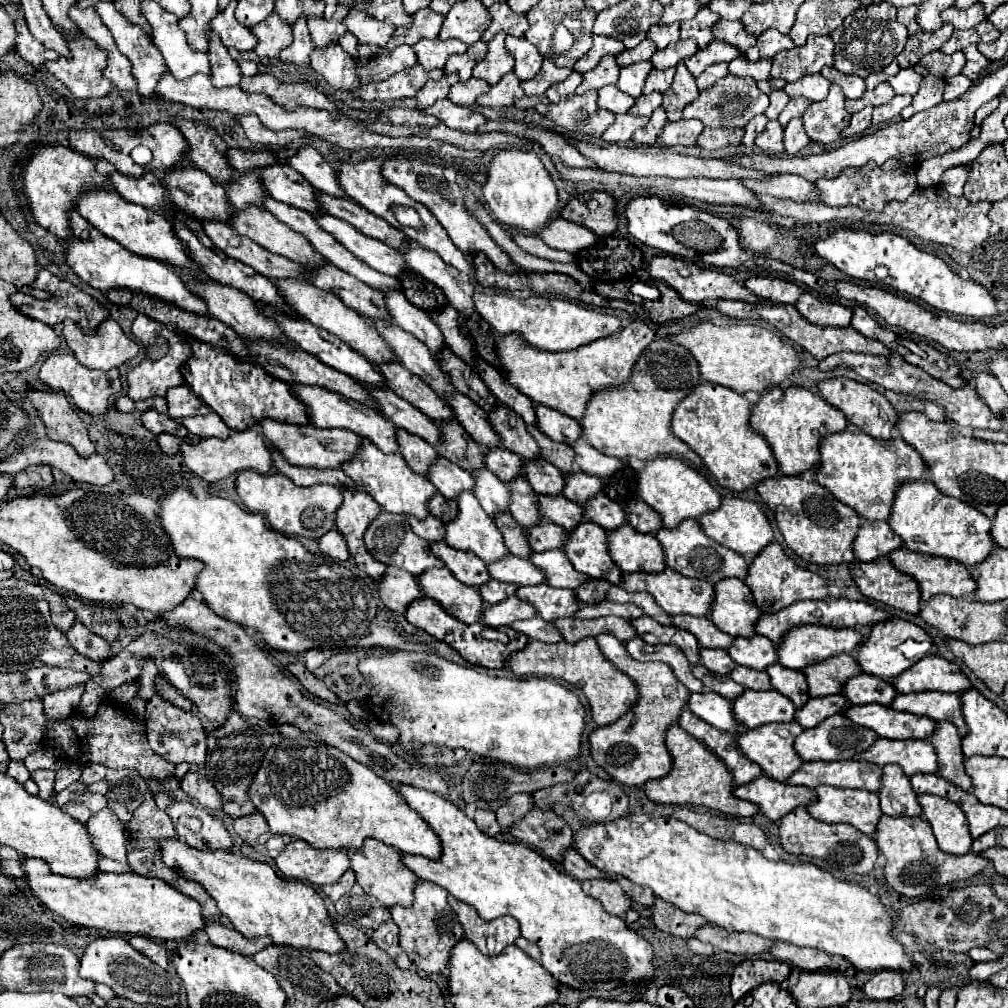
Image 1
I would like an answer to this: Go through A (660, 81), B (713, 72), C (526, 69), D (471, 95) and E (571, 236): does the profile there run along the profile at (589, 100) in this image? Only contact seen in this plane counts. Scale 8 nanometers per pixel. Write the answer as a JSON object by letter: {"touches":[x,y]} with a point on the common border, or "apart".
{"A":"apart","B":"apart","C":"apart","D":"apart","E":"apart"}

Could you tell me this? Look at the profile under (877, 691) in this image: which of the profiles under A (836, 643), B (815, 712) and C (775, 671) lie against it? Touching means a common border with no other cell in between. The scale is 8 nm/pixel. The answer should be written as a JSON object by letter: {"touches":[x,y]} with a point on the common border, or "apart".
{"A":"apart","B":{"touches":[846,697]},"C":"apart"}

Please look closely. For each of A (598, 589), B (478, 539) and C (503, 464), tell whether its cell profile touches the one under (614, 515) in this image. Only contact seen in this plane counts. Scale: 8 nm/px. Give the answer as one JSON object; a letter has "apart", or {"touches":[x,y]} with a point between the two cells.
{"A":"apart","B":"apart","C":"apart"}

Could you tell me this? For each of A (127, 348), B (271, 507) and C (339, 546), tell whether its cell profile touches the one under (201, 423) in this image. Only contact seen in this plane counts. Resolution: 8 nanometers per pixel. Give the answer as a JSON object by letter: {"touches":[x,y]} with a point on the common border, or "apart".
{"A":"apart","B":"apart","C":"apart"}

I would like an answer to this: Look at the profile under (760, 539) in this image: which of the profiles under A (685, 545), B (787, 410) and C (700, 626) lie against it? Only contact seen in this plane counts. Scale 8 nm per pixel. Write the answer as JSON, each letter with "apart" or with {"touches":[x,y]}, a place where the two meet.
{"A":{"touches":[720,543]},"B":"apart","C":"apart"}

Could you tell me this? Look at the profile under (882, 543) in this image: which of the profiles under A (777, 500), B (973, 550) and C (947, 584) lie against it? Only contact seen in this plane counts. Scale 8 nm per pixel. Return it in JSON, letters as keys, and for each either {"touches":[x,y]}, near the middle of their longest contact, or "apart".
{"A":{"touches":[854,540]},"B":{"touches":[895,533]},"C":{"touches":[894,550]}}

